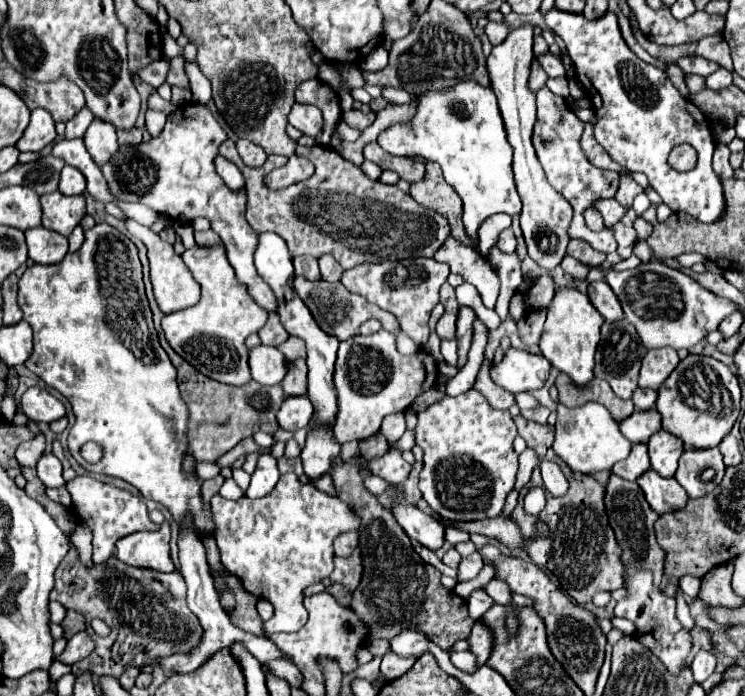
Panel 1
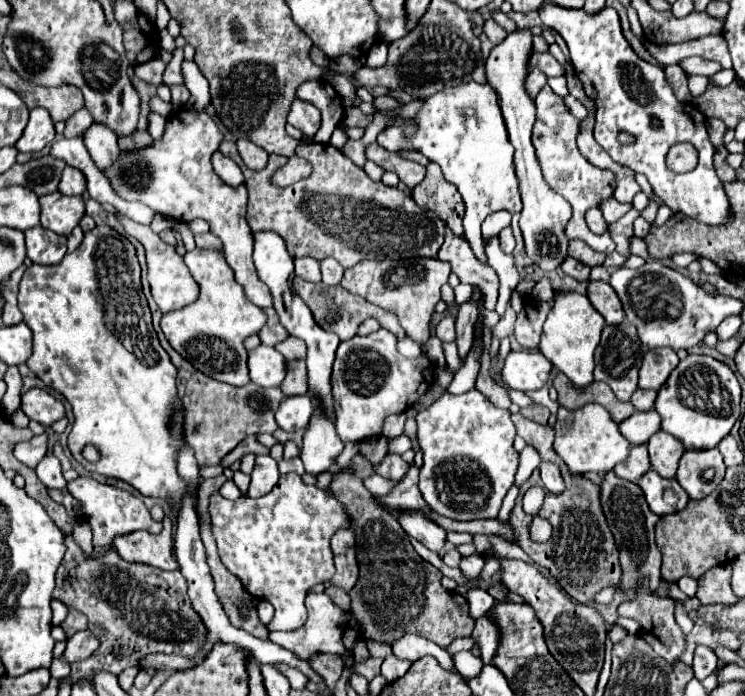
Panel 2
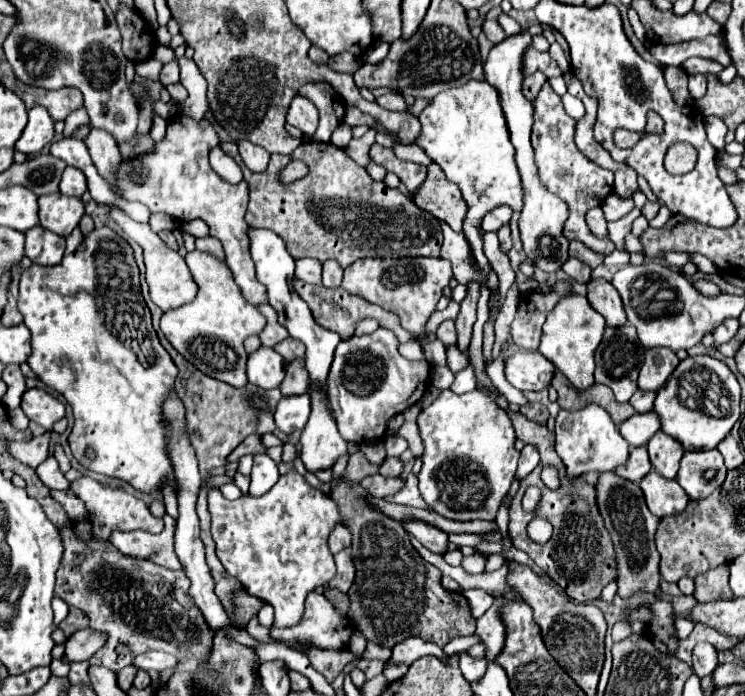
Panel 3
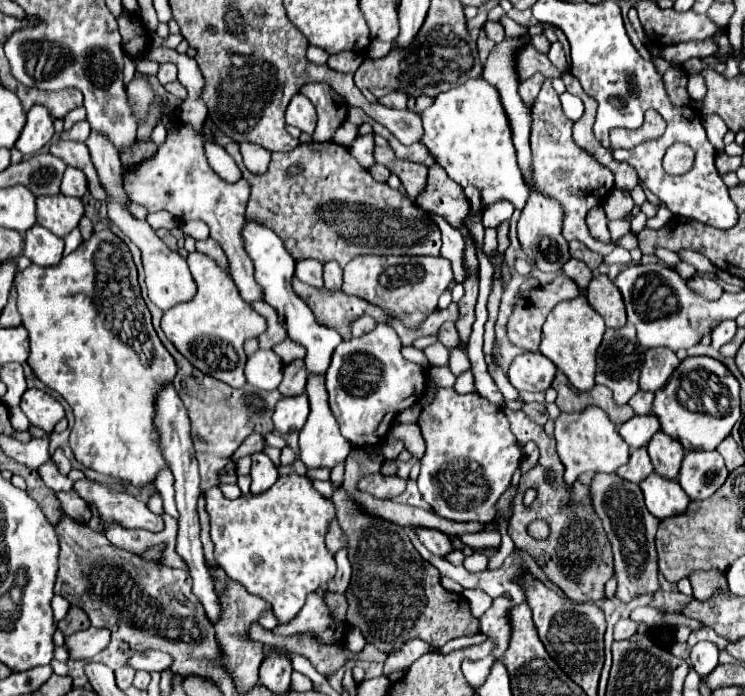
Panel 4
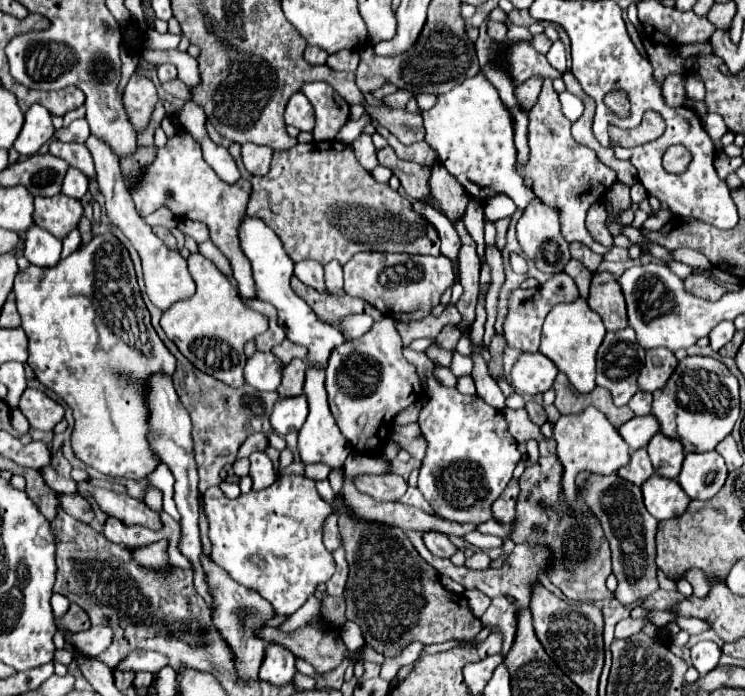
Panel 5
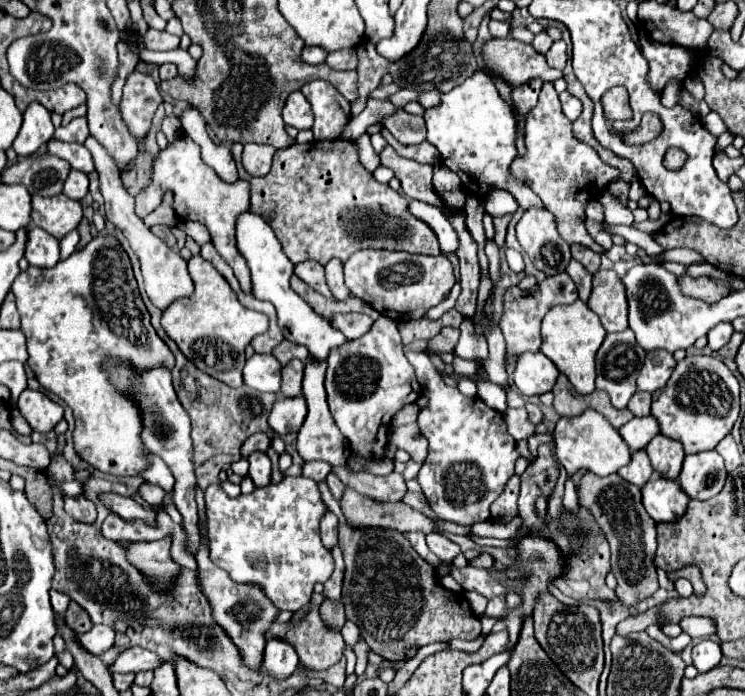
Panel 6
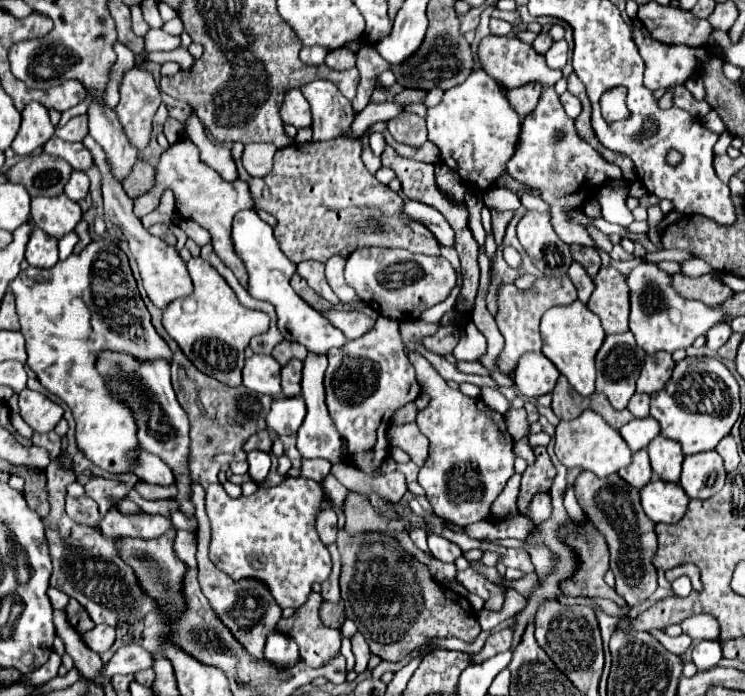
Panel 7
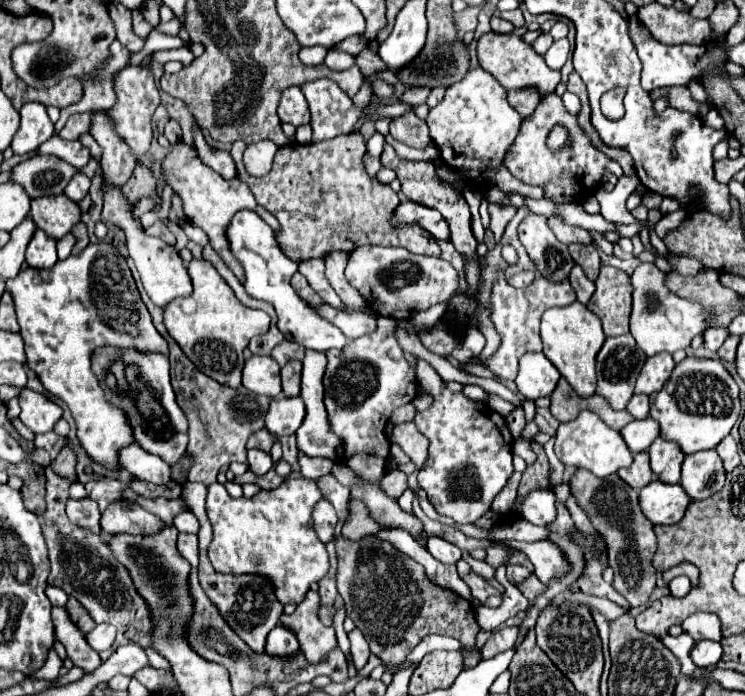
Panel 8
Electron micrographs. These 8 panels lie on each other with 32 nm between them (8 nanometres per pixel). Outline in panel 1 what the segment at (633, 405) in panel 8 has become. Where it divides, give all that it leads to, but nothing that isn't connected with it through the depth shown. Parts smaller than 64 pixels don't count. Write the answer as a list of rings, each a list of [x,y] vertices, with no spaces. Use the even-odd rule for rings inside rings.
[[[636,388],[636,390],[634,390],[634,396],[632,396],[632,402],[636,404],[636,408],[638,408],[638,410],[654,408],[656,392],[654,392],[654,390],[650,390],[650,388]]]

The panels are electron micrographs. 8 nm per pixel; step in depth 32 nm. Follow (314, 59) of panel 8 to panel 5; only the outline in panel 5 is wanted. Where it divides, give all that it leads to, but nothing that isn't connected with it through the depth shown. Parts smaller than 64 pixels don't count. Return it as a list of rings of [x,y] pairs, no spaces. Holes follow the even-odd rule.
[[[308,46],[306,52],[304,52],[304,58],[306,58],[310,64],[324,64],[326,58],[328,58],[328,54],[326,54],[322,48],[318,48],[318,46]]]

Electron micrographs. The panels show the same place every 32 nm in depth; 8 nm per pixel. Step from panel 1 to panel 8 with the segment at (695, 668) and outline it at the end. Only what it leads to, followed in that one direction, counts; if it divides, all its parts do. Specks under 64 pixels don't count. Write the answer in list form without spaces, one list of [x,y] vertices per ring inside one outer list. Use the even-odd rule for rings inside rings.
[[[700,640],[694,644],[690,656],[698,668],[714,668],[722,658],[722,646],[714,640]]]

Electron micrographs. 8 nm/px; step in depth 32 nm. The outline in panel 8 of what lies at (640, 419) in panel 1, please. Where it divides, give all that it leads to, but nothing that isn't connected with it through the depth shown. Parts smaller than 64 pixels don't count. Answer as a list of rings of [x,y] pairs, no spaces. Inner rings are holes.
[[[648,416],[644,420],[632,420],[620,430],[620,434],[626,440],[628,448],[632,450],[632,454],[636,454],[636,452],[648,450],[648,446],[658,438],[660,428],[658,428],[658,422]]]

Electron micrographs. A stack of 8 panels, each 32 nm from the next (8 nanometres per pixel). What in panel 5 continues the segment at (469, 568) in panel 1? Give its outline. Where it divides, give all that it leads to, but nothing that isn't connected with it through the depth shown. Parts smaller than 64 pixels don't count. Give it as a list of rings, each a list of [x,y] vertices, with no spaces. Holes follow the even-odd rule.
[[[476,552],[474,556],[466,558],[464,566],[470,568],[470,570],[486,570],[486,568],[490,568],[490,558],[484,552]]]

